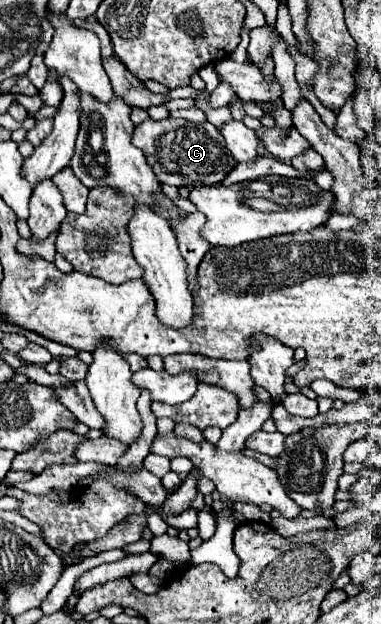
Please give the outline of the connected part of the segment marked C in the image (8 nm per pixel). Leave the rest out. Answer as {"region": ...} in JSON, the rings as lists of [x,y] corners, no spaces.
{"region":[[[167,117],[163,121],[147,119],[135,125],[133,145],[143,151],[149,167],[157,175],[159,183],[175,187],[199,187],[199,185],[219,185],[229,171],[237,165],[229,149],[225,149],[225,139],[219,129],[209,123],[189,123],[185,119]]]}

